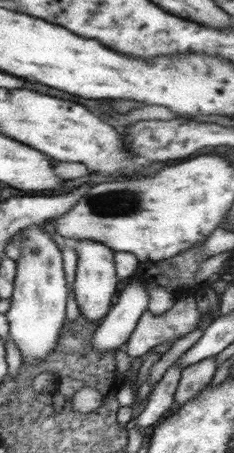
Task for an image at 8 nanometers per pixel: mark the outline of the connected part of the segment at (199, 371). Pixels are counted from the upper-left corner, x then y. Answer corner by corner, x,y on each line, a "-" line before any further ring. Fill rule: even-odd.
216,356
207,357
182,369
182,374
174,396
177,405
197,397
211,383
218,367

